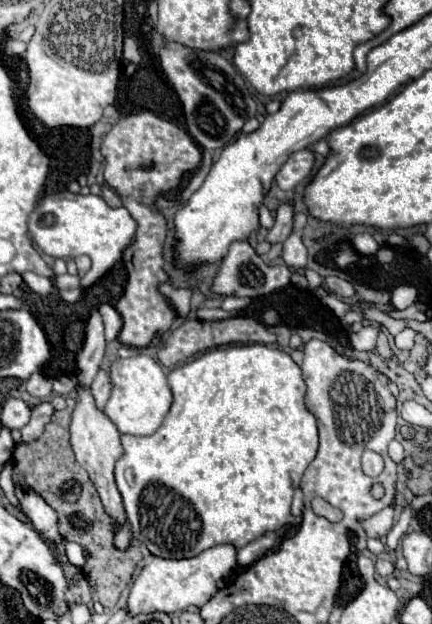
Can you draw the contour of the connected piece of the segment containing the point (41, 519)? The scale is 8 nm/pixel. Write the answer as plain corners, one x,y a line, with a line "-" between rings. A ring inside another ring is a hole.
16,485
16,497
18,497
18,501
20,501
22,511
30,517
34,529
40,531
44,539
52,539
52,541
54,541
56,549
60,551
58,561
60,561
60,563
66,563
68,559
66,559
64,549
62,549
62,537
60,537
58,525
56,525
56,523
58,523
56,511
54,511
38,493
34,493
34,491
28,489
28,487

